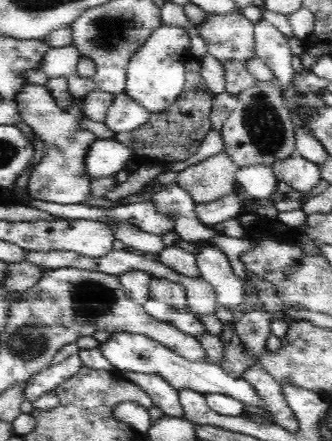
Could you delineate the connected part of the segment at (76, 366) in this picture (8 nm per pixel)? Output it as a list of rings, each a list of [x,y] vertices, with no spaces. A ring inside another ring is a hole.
[[[74,352],[66,358],[66,361],[43,369],[28,380],[28,385],[24,389],[24,398],[30,402],[35,401],[41,395],[56,389],[62,382],[75,376],[82,366],[78,353]]]

